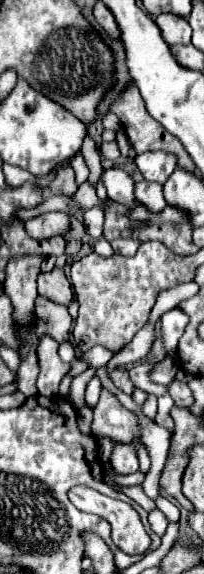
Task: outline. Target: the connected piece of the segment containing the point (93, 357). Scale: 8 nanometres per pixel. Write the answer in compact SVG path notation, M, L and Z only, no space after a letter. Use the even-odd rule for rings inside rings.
M95 346L95 348L91 348L89 352L85 352L82 357L79 357L79 359L87 362L93 370L105 366L111 358L113 358L113 352L109 352L109 350L103 348L103 346Z

